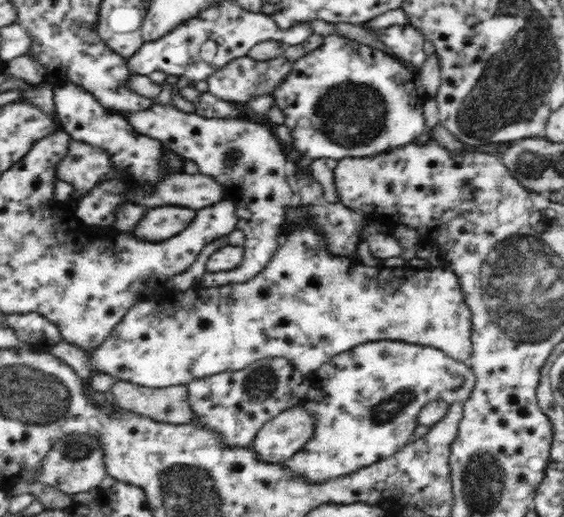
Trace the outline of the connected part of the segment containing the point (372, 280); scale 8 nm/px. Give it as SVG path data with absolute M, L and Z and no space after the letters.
M293 224L295 228L286 234L284 242L276 251L276 254L267 263L267 266L256 274L251 280L241 284L230 284L219 287L203 287L195 284L184 291L169 290L158 296L156 300L149 300L133 305L121 319L121 322L111 330L109 336L97 346L97 348L83 349L79 344L69 344L67 340L55 341L46 351L53 356L67 363L77 375L86 382L95 374L105 374L119 381L129 381L149 388L177 387L180 384L191 383L197 379L204 379L206 376L220 375L227 371L240 371L251 363L261 359L275 359L283 357L287 362L293 364L298 374L312 377L313 373L329 362L334 356L347 352L359 344L377 340L397 340L409 344L421 344L431 348L439 348L455 360L467 362L472 353L472 309L464 301L464 293L460 287L460 281L455 272L448 265L437 266L427 269L403 267L369 267L361 264L351 257L331 255L327 252L322 234L312 228L312 224Z

